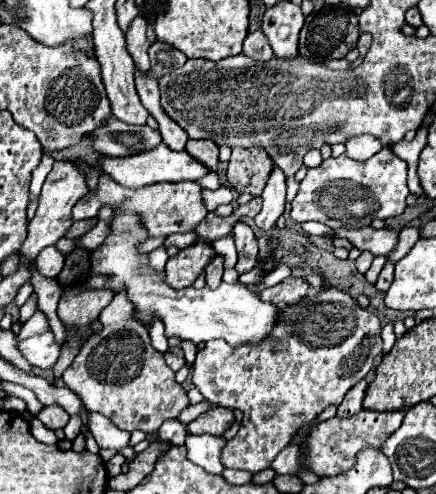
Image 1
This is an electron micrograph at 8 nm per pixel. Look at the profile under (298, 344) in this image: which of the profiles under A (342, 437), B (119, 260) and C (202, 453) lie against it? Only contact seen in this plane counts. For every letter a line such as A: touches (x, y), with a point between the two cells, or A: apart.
A: touches (290, 440)
B: touches (249, 344)
C: touches (221, 453)

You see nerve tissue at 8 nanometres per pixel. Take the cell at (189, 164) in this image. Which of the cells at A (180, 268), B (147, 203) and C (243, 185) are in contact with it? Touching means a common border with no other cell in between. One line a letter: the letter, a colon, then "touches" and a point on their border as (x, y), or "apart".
A: apart
B: touches (146, 184)
C: apart

